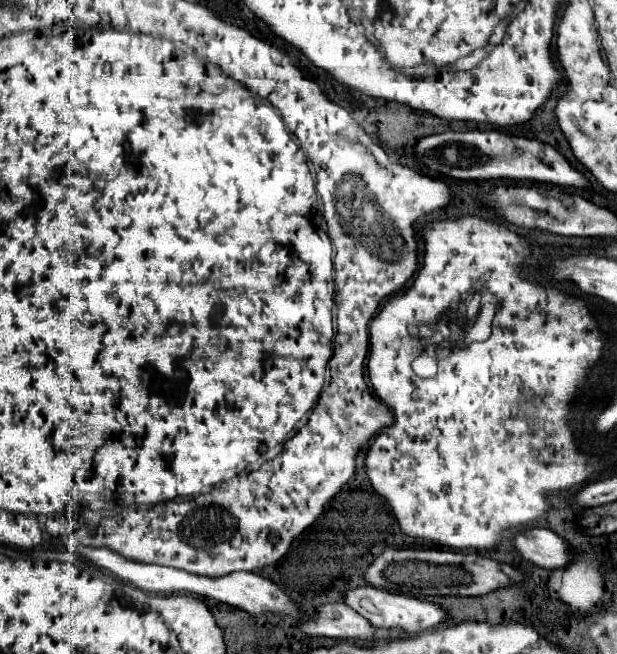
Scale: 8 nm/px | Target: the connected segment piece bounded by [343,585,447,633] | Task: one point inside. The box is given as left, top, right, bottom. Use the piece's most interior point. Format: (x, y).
(383, 609)

